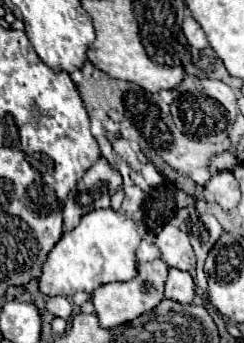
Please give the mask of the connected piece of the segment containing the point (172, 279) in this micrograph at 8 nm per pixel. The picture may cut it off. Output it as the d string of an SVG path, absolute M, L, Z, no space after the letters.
M170 269L168 283L166 283L166 299L178 301L178 303L192 303L194 299L194 281L190 273Z

